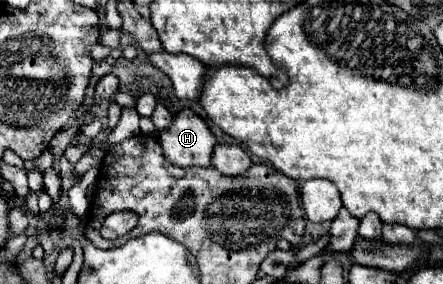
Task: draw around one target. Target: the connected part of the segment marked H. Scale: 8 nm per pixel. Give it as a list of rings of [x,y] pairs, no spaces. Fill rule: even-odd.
[[[182,108],[172,124],[158,134],[164,156],[180,166],[210,166],[216,138],[206,122],[190,108]]]

